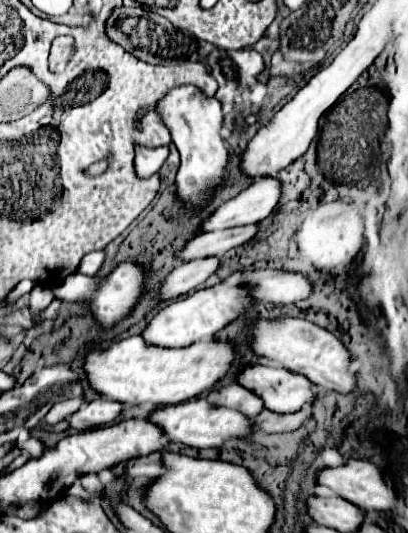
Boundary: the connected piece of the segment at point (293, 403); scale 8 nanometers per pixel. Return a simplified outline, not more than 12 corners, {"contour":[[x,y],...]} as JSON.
{"contour":[[247,365],[235,381],[265,409],[295,413],[315,397],[303,375]]}

